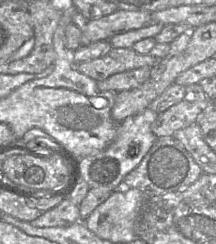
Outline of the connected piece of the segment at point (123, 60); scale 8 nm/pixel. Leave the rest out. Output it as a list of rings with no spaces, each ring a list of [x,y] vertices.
[[[112,48],[106,55],[75,64],[75,68],[84,75],[99,81],[124,71],[150,66],[157,59],[150,54],[139,54],[132,48]]]

